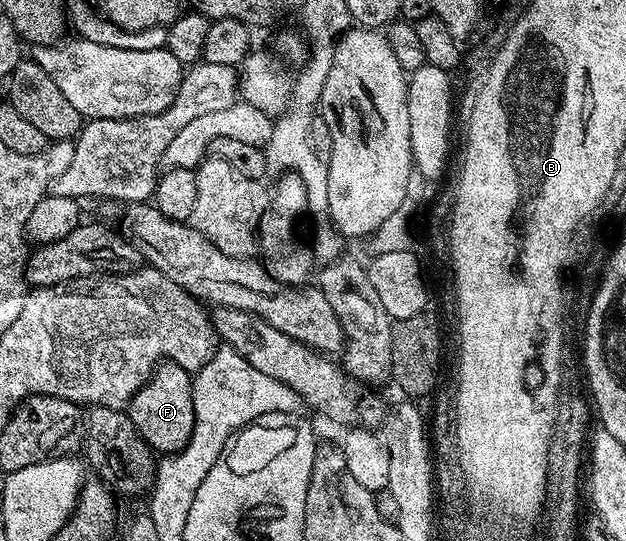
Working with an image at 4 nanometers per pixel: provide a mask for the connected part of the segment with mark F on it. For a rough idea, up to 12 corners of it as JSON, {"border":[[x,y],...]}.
{"border":[[163,361],[128,401],[157,455],[194,428],[193,375]]}

